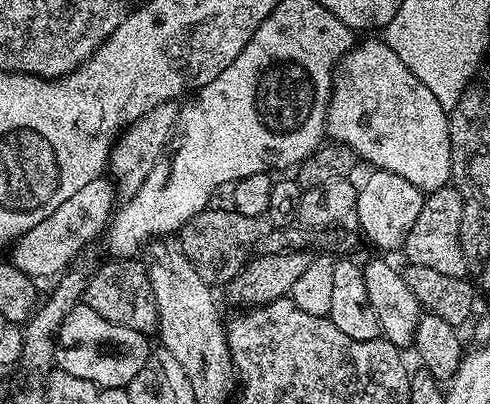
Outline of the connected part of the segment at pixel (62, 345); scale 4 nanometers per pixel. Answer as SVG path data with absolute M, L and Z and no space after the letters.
M76 305L71 308L65 321L61 321L55 344L55 363L58 370L73 373L73 377L93 381L102 387L126 388L150 361L153 354L151 342L148 336L121 325L113 325L113 321L105 321L105 317L93 313L93 309Z

